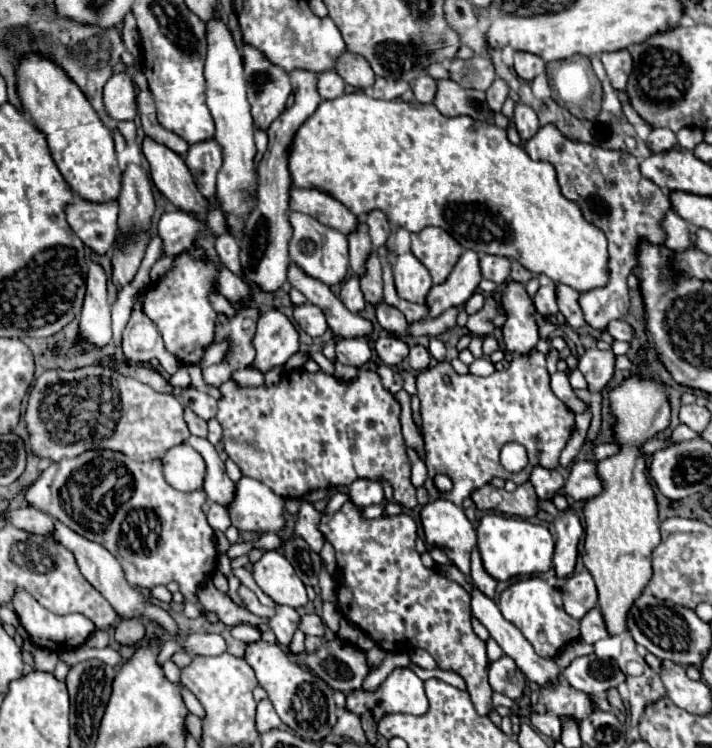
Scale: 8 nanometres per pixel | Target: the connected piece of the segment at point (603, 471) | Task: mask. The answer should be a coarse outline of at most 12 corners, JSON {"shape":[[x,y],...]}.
{"shape":[[648,372],[610,390],[618,452],[596,462],[581,557],[610,634],[652,576],[658,502],[642,446],[670,426]]}

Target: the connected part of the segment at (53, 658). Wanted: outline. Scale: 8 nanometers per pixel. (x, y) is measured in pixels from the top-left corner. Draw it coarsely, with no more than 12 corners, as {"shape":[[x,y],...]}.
{"shape":[[52,650],[34,652],[38,670],[52,672],[58,654]]}

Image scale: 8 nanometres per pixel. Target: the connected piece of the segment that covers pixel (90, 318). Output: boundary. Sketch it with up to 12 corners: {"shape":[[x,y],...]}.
{"shape":[[90,260],[80,314],[82,338],[112,340],[108,276]]}

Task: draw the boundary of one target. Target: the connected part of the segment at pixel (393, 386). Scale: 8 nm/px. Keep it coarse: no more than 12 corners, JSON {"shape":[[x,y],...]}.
{"shape":[[380,364],[376,372],[388,392],[402,388],[402,378],[392,366]]}

